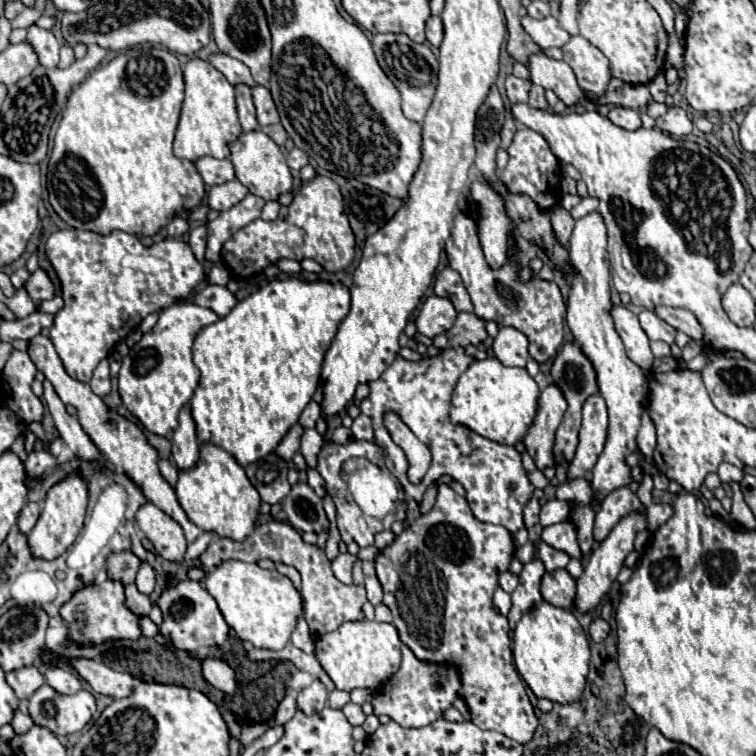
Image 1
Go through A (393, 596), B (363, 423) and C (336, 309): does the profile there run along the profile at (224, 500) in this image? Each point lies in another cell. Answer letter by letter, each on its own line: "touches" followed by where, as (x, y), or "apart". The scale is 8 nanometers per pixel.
A: apart
B: apart
C: touches (225, 450)

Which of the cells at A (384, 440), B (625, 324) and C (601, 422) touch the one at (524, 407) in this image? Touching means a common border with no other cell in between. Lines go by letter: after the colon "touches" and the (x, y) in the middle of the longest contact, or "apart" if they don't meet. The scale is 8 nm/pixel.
A: touches (467, 426)
B: apart
C: apart

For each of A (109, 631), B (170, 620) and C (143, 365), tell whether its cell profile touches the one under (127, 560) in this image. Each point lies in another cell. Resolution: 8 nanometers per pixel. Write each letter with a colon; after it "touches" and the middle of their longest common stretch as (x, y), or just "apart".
A: touches (115, 579)
B: apart
C: apart

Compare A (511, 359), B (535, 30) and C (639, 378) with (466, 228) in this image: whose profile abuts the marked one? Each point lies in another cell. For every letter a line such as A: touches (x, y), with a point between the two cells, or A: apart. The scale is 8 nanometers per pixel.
A: touches (522, 333)
B: apart
C: touches (566, 314)

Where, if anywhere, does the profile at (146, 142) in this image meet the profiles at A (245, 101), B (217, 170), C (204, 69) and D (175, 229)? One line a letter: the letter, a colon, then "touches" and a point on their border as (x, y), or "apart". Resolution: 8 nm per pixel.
A: apart
B: touches (199, 175)
C: touches (181, 103)
D: touches (173, 218)

